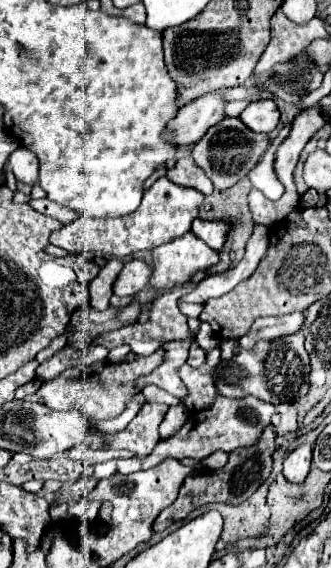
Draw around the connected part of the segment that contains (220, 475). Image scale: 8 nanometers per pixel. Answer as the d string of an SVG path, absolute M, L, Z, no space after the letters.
M266 426L262 432L262 438L258 444L250 446L250 448L238 448L230 454L228 464L216 472L212 476L212 472L196 472L196 474L188 474L186 482L182 482L182 490L176 498L176 502L162 510L162 514L158 514L158 518L154 520L152 530L154 532L162 532L168 526L172 526L178 520L188 518L190 512L194 512L196 508L202 508L206 504L212 502L222 502L222 504L242 504L244 500L248 500L258 488L260 484L270 476L272 470L272 452L276 450L276 432L272 430L272 426Z

